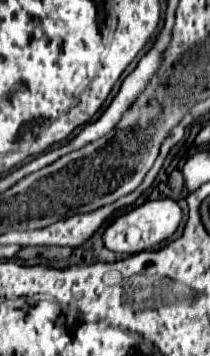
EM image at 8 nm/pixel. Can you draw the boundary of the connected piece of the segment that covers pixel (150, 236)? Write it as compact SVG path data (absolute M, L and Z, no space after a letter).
M156 199L156 201L146 201L134 209L130 209L128 213L124 215L118 215L106 229L104 229L104 245L110 249L110 251L116 251L116 253L126 253L126 255L132 255L132 253L140 253L140 251L146 251L154 245L158 245L160 241L168 239L180 225L180 219L182 219L182 209L178 207L176 201L172 199Z

